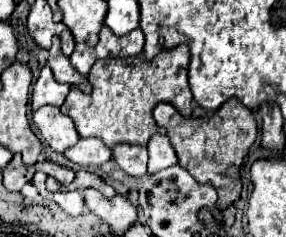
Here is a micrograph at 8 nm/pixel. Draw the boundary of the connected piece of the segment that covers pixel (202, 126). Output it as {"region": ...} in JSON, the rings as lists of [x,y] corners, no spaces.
{"region":[[[236,98],[222,104],[212,116],[206,118],[182,118],[170,104],[158,104],[154,108],[154,120],[160,128],[166,130],[170,138],[178,164],[190,172],[190,176],[200,184],[212,184],[218,192],[216,206],[220,210],[228,208],[232,202],[240,198],[242,182],[240,182],[240,166],[250,146],[256,140],[258,128],[252,112],[240,104]]]}

